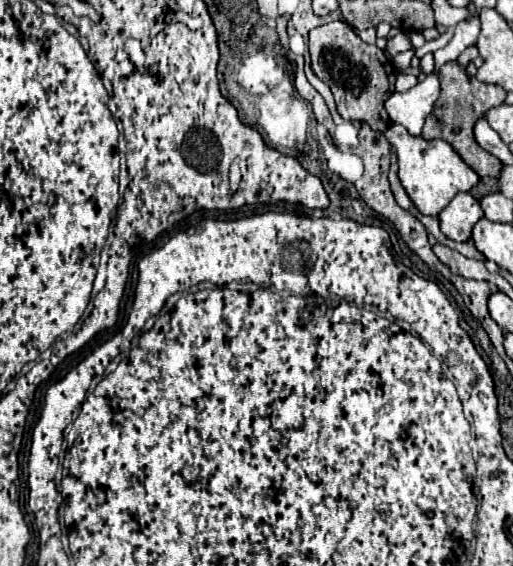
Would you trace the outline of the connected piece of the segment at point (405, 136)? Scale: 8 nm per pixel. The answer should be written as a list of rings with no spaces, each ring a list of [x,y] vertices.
[[[391,124],[385,130],[385,138],[397,152],[403,188],[425,216],[437,216],[457,192],[469,192],[479,182],[477,172],[473,172],[445,140],[425,140],[421,136],[411,136],[401,124]]]

